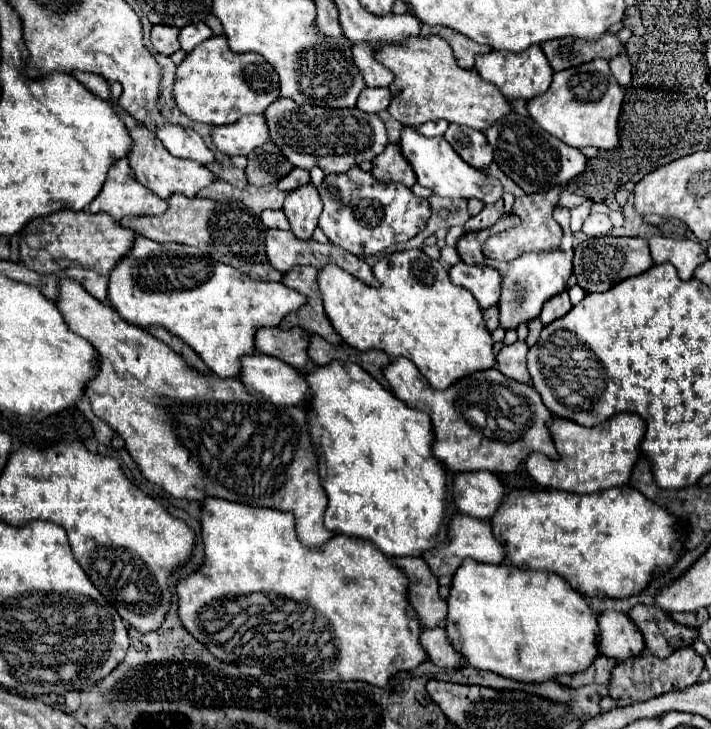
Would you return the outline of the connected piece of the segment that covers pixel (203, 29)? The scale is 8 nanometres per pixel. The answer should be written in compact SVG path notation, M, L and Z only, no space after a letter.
M198 22L198 24L190 24L190 26L184 26L178 34L178 42L180 42L180 50L184 50L186 54L190 54L200 42L208 40L212 36L212 30L204 24L204 22Z

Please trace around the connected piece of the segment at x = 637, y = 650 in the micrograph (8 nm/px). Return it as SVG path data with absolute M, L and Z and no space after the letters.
M606 610L598 616L598 650L614 660L628 660L644 652L644 640L628 614Z

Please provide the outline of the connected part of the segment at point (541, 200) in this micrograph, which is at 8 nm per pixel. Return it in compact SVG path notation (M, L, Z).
M550 190L544 194L532 194L532 196L522 196L516 198L514 202L514 214L522 218L522 224L512 228L512 230L504 230L493 235L484 242L482 252L486 258L494 258L494 260L514 260L526 252L544 252L544 250L556 250L560 246L562 240L562 230L558 226L558 222L552 218L554 206L558 202L558 190Z

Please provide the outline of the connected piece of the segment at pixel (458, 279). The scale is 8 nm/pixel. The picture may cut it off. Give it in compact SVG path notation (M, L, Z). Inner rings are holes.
M458 262L450 268L450 282L468 288L482 308L490 308L500 298L500 274L490 266L468 266Z

